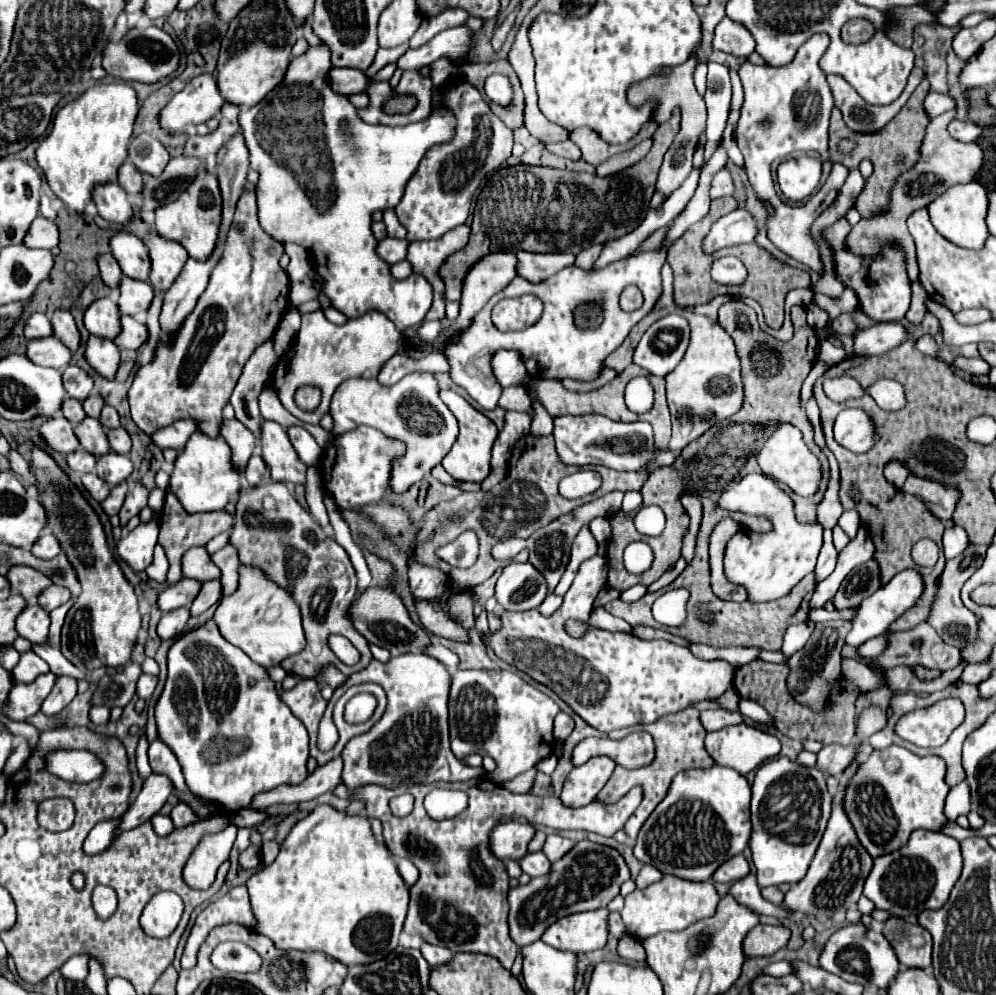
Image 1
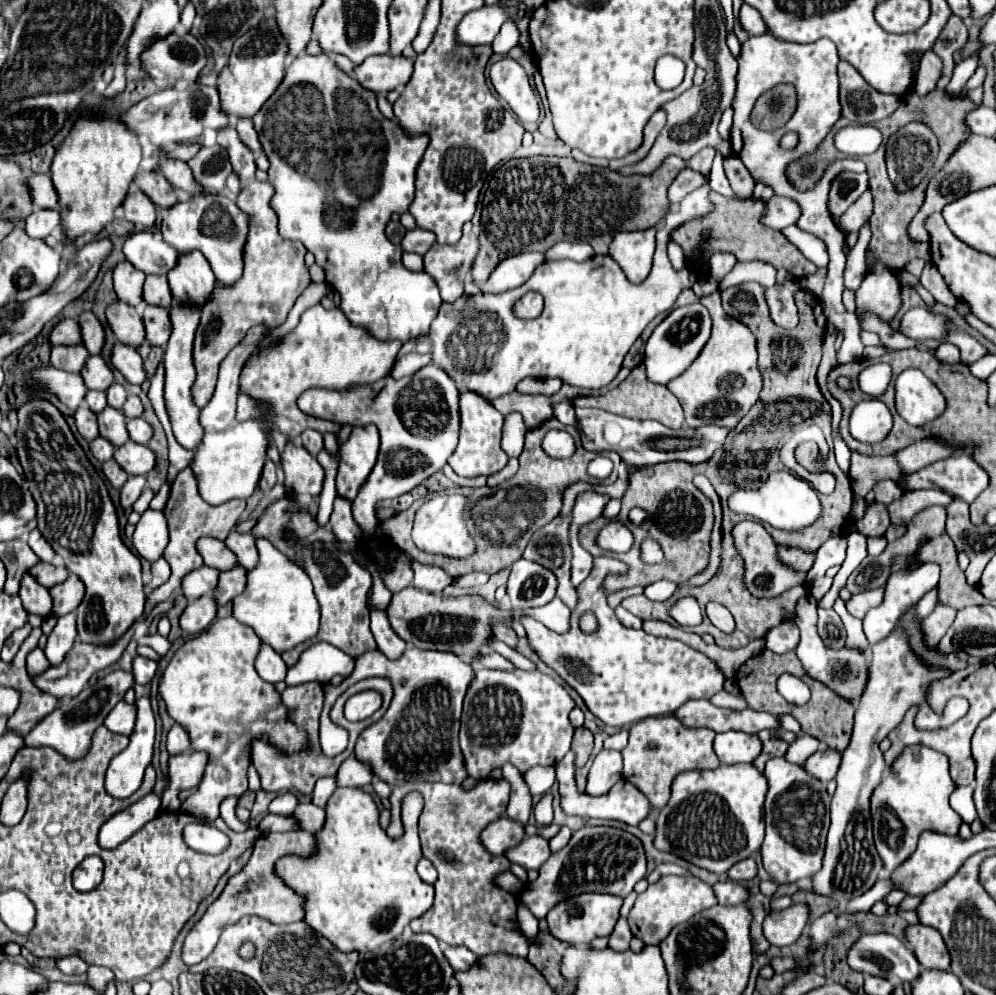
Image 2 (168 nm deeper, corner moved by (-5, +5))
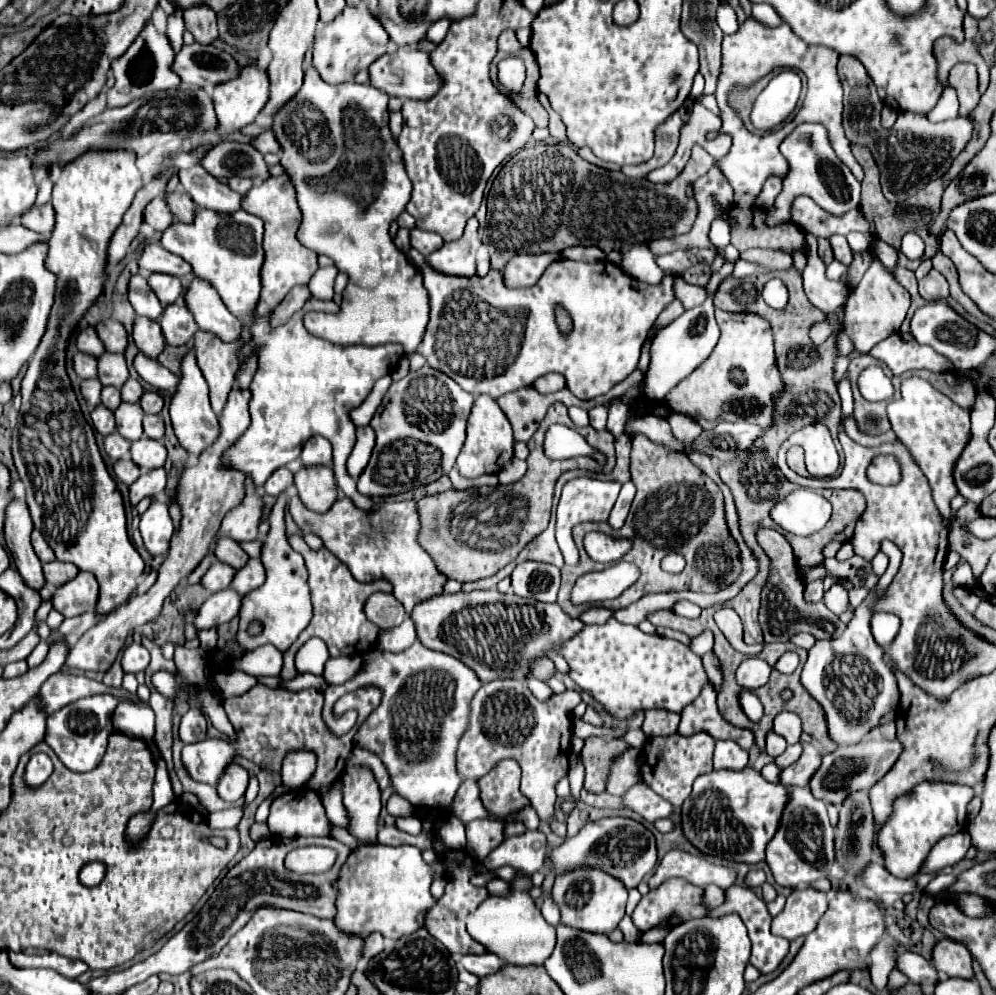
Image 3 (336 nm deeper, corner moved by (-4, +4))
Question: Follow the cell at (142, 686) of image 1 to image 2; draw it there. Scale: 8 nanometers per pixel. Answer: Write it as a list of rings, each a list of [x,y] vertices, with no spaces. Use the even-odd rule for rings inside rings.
[[[137,656],[133,660],[133,676],[135,676],[135,684],[151,684],[151,680],[155,678],[157,674],[157,662],[153,660],[147,660],[147,658],[141,658]]]

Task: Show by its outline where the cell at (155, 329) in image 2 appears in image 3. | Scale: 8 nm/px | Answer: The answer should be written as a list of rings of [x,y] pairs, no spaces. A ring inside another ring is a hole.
[[[182,301],[168,305],[158,323],[168,345],[188,345],[198,329],[198,325],[194,323],[194,315],[190,315],[188,307]]]

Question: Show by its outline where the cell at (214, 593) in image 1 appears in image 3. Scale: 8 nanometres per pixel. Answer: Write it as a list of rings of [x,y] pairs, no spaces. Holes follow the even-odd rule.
[[[250,559],[234,577],[232,581],[232,589],[238,591],[240,595],[246,595],[254,589],[258,589],[262,583],[266,581],[266,571],[262,567],[262,561],[260,559]]]

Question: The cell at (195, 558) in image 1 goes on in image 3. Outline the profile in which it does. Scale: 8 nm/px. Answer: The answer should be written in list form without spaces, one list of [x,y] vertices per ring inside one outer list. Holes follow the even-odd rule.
[[[228,537],[218,539],[218,543],[216,543],[216,557],[218,557],[218,561],[224,561],[224,563],[232,565],[234,569],[242,569],[246,565],[246,561],[250,559],[248,553],[240,547],[238,541],[228,539]]]

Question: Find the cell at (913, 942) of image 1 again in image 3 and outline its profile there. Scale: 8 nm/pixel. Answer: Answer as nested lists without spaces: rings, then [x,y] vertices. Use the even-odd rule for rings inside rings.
[[[944,939],[944,941],[936,943],[932,955],[934,955],[932,965],[936,967],[938,973],[948,975],[948,977],[960,977],[960,979],[974,977],[970,951],[962,943]]]

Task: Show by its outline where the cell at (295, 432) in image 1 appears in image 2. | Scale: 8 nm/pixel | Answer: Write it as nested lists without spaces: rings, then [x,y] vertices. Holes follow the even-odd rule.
[[[305,430],[305,432],[301,434],[301,442],[303,442],[305,450],[307,450],[309,454],[313,454],[313,456],[317,456],[319,450],[323,448],[323,436],[321,436],[319,432],[315,432],[315,430]]]

